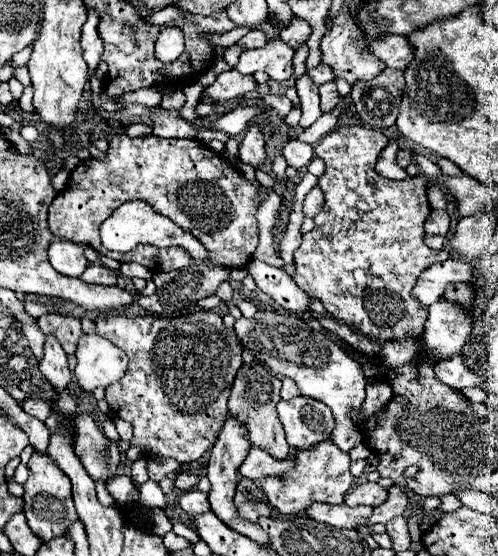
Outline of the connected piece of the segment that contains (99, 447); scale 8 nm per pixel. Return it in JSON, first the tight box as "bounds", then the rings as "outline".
{"bounds":[73,414,121,482],"outline":[[[77,414],[73,420],[75,428],[75,452],[81,458],[87,474],[95,482],[107,482],[117,474],[121,464],[119,444],[105,438],[95,426],[91,416]]]}

